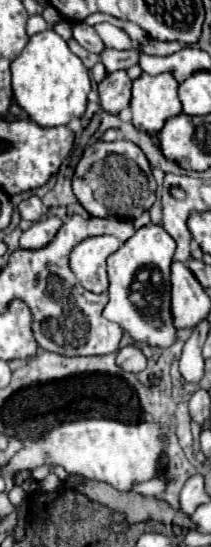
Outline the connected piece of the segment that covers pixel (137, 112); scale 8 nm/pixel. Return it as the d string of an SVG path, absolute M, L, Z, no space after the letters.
M142 74L138 80L134 80L130 108L136 130L156 136L168 118L182 112L182 104L178 100L178 82L170 74Z

